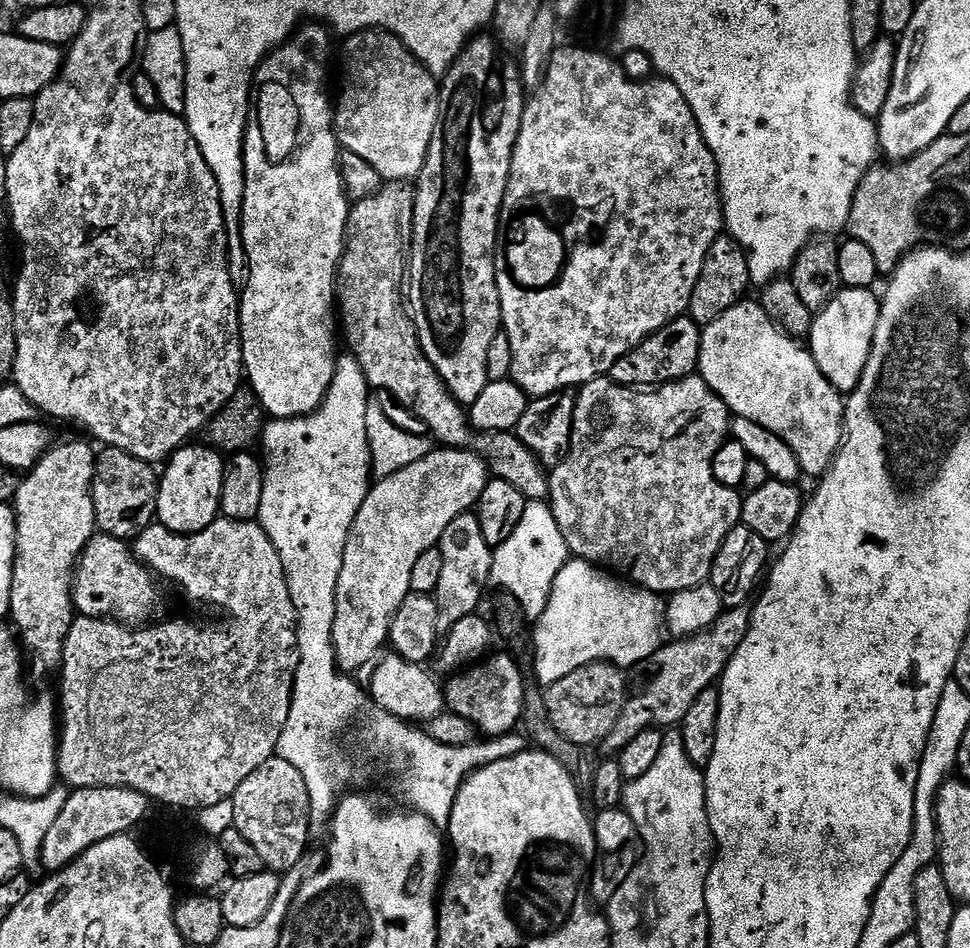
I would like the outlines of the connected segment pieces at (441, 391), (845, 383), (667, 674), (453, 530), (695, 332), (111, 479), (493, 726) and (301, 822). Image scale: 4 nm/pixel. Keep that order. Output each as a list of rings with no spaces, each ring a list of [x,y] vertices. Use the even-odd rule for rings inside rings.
[[[388,182],[381,187],[378,194],[355,201],[354,207],[348,213],[348,231],[344,242],[344,256],[340,260],[338,280],[338,312],[342,317],[343,335],[344,332],[348,335],[347,351],[354,358],[358,358],[373,389],[385,388],[386,391],[393,392],[404,400],[412,399],[416,403],[416,412],[420,415],[421,422],[428,424],[427,431],[441,445],[471,450],[476,455],[483,456],[495,479],[510,482],[510,486],[514,486],[529,502],[547,501],[550,476],[542,467],[540,459],[518,439],[515,431],[475,432],[465,405],[459,404],[452,397],[452,391],[447,388],[444,379],[438,375],[436,368],[428,359],[425,345],[420,345],[420,336],[416,333],[407,310],[404,309],[404,272],[406,276],[406,257],[410,252],[415,209],[415,187],[408,182]]]
[[[845,288],[821,312],[815,313],[810,333],[810,351],[818,370],[841,394],[850,394],[859,386],[875,344],[880,306],[879,295],[872,288]]]
[[[747,607],[729,608],[706,632],[700,632],[697,636],[673,639],[673,644],[665,643],[654,657],[655,663],[660,663],[660,669],[653,674],[652,681],[645,686],[644,692],[638,693],[637,696],[635,693],[624,703],[624,709],[614,730],[610,730],[610,734],[602,741],[603,747],[608,747],[612,751],[609,753],[619,754],[647,728],[668,730],[679,725],[680,720],[686,718],[690,706],[694,706],[694,698],[698,698],[702,690],[713,687],[723,676],[724,667],[728,665],[742,638],[746,636],[749,615]]]
[[[475,511],[463,512],[446,526],[439,545],[442,550],[442,575],[434,593],[438,610],[438,630],[446,634],[462,618],[473,615],[484,596],[484,587],[492,579],[492,553],[494,549],[482,538],[482,526]]]
[[[687,315],[671,320],[662,330],[653,336],[647,336],[633,352],[627,352],[612,367],[610,376],[617,384],[629,386],[659,386],[672,384],[676,380],[684,380],[693,375],[700,366],[701,325]]]
[[[105,447],[103,451],[96,457],[96,473],[92,479],[96,526],[103,535],[128,542],[157,519],[156,499],[160,493],[158,472],[153,465],[134,458],[129,452],[110,447]]]
[[[511,655],[492,656],[455,673],[449,684],[443,685],[447,711],[466,718],[477,733],[485,732],[488,738],[507,736],[521,723],[524,715],[526,683],[520,668]]]
[[[277,754],[262,762],[232,796],[232,818],[234,827],[258,850],[265,869],[277,874],[289,872],[297,867],[308,848],[308,816],[312,812],[306,778],[298,774],[291,759]]]

